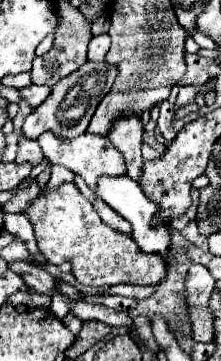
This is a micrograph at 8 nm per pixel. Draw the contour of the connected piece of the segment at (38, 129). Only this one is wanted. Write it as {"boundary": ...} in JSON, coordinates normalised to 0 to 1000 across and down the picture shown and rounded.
{"boundary":[[[394,169],[348,197],[285,213],[267,235],[231,247],[222,274],[204,274],[204,285],[186,285],[140,319],[122,319],[122,330],[104,335],[104,374],[131,385],[167,385],[186,368],[231,363],[267,385],[339,385],[348,374],[385,368],[412,335],[412,319],[430,313],[430,296],[448,291],[466,263],[484,263],[484,252],[502,247],[520,208],[529,197],[493,175]]]}

